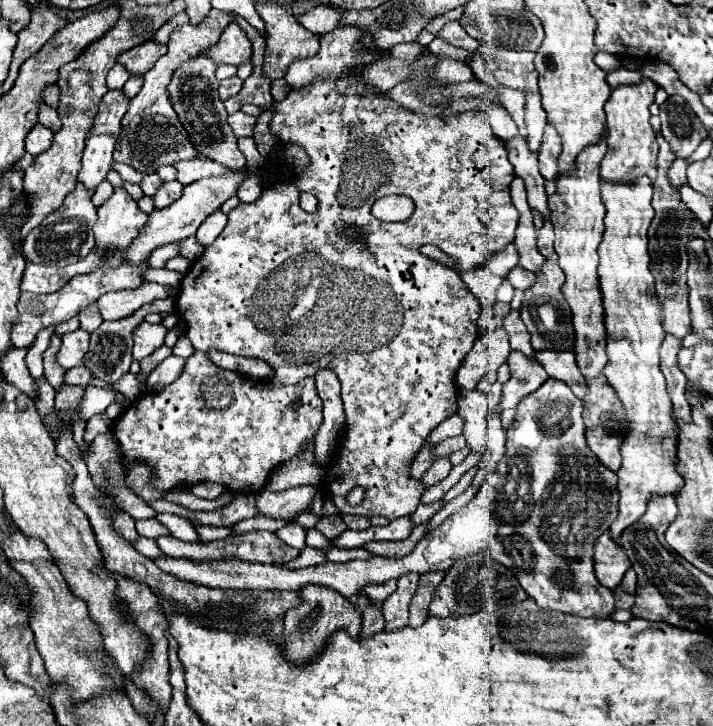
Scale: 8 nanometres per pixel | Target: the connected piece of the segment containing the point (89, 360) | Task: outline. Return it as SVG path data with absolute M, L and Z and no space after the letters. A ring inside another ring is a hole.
M174 299L155 300L155 302L139 308L137 312L133 312L133 314L127 316L127 318L113 320L113 322L103 322L103 324L91 334L91 348L89 348L89 354L87 354L87 358L85 358L85 368L89 368L99 380L105 380L105 382L117 382L119 378L123 378L123 376L125 376L125 370L129 370L129 364L131 364L131 360L133 360L133 356L131 356L133 330L143 322L145 314L160 314L162 312L168 314L175 312Z

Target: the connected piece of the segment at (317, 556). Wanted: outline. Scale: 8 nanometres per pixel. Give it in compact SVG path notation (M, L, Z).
M303 548L299 558L285 564L287 568L307 568L307 566L315 566L315 564L323 564L327 562L327 554L325 550L319 550L319 548Z

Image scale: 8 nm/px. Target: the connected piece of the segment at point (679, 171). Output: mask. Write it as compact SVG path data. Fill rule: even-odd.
M677 158L673 164L671 164L671 170L669 170L669 180L673 182L673 186L681 186L685 182L685 176L687 174L687 160L683 158Z

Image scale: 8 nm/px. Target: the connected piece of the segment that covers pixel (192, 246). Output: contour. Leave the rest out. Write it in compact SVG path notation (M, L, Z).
M195 236L187 238L185 242L181 242L181 256L189 258L189 260L197 260L197 258L201 256L201 250L203 250L203 246L199 246L199 244L197 244Z

